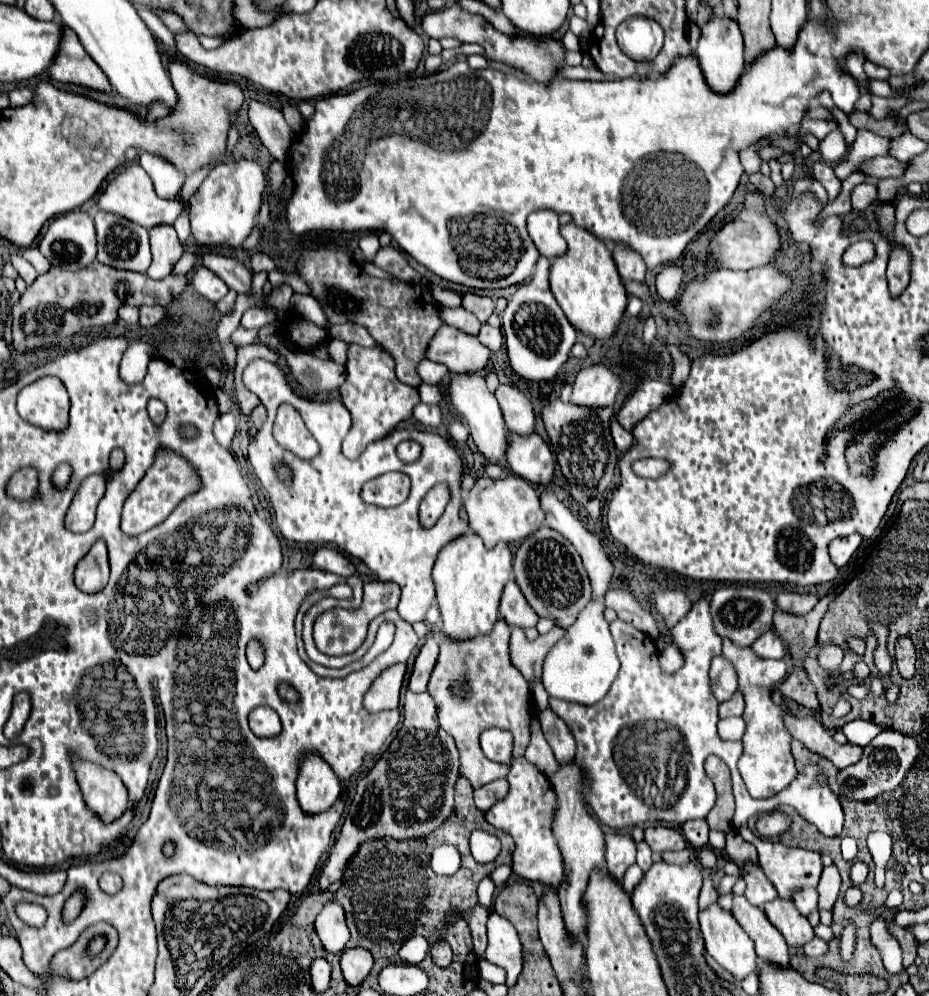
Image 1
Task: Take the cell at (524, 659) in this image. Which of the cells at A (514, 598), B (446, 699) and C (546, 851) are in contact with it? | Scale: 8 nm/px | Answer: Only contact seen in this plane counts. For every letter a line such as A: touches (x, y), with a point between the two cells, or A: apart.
A: touches (518, 626)
B: touches (511, 658)
C: apart

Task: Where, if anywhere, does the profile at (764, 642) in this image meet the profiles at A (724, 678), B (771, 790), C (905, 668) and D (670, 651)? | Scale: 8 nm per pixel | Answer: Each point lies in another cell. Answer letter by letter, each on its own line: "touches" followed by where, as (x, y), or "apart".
A: apart
B: touches (764, 657)
C: apart
D: apart

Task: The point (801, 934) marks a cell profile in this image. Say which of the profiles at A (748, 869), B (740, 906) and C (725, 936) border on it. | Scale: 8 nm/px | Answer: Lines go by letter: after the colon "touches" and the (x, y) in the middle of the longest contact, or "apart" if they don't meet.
A: touches (769, 901)
B: touches (777, 929)
C: apart

